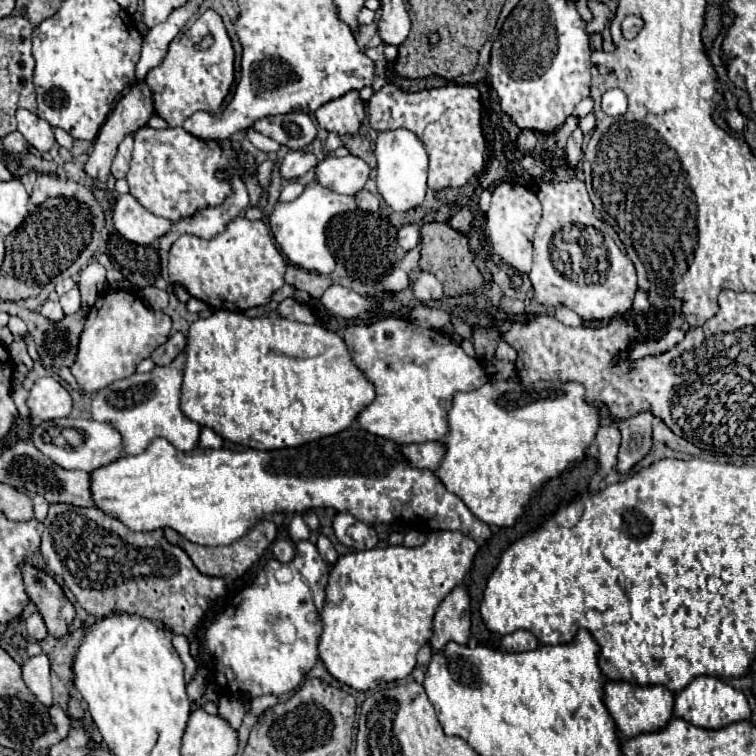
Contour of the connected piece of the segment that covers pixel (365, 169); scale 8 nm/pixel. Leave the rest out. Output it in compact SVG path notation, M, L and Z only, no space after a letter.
M346 155L340 159L326 157L316 165L314 175L322 187L328 187L342 195L356 195L368 181L370 167L354 155Z

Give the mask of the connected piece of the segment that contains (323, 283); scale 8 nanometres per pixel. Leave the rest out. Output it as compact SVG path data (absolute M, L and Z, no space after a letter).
M288 265L284 279L286 279L286 283L294 285L296 289L308 291L312 297L320 297L334 283L332 275L320 275L316 271L306 271L296 265Z

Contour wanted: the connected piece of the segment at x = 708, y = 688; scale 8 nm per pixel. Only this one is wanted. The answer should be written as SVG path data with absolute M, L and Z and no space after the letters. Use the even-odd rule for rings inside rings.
M702 675L702 677L696 677L686 689L682 689L676 695L674 715L690 721L696 727L720 729L720 727L726 727L734 721L750 719L750 705L748 705L748 699L744 697L742 691L736 691L732 685L728 685L716 677Z

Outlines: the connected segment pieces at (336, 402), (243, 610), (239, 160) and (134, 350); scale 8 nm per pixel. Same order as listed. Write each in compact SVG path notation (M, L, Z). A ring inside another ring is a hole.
M216 311L190 325L182 383L182 413L234 443L274 451L298 447L344 431L376 397L372 383L352 359L350 347L334 331L288 319L246 317L238 311Z
M298 541L298 543L296 543L296 557L294 557L290 563L284 563L284 565L282 565L282 563L276 561L276 559L268 561L268 563L264 565L264 569L258 573L258 577L254 579L254 583L236 595L236 607L228 607L228 609L206 629L206 633L204 633L206 651L208 651L210 655L214 655L214 659L216 659L214 683L220 683L220 687L222 687L226 693L248 693L252 699L258 697L258 695L268 695L268 693L286 695L286 693L290 693L292 689L296 689L296 687L300 685L300 679L304 679L304 673L308 673L308 671L314 667L316 659L318 659L318 639L320 639L320 635L322 635L322 623L320 623L320 621L318 621L318 623L310 623L310 621L308 621L308 613L314 611L314 607L316 607L314 603L318 603L318 601L314 599L314 597L318 597L316 591L324 591L326 585L328 585L326 581L328 581L328 565L326 565L324 561L320 561L318 549L316 549L310 541Z
M146 125L134 133L134 153L126 181L130 185L130 193L142 207L176 223L180 219L190 219L206 207L224 203L224 199L232 193L232 187L230 179L216 179L218 171L224 171L228 177L246 177L256 171L256 161L244 151L236 151L226 145L222 147L220 141L194 137L182 127L152 129Z
M110 291L96 299L88 311L86 325L78 345L78 357L72 365L72 375L86 393L94 393L110 383L124 379L136 371L136 365L150 357L152 351L170 337L172 321L168 315L146 307L128 291Z

